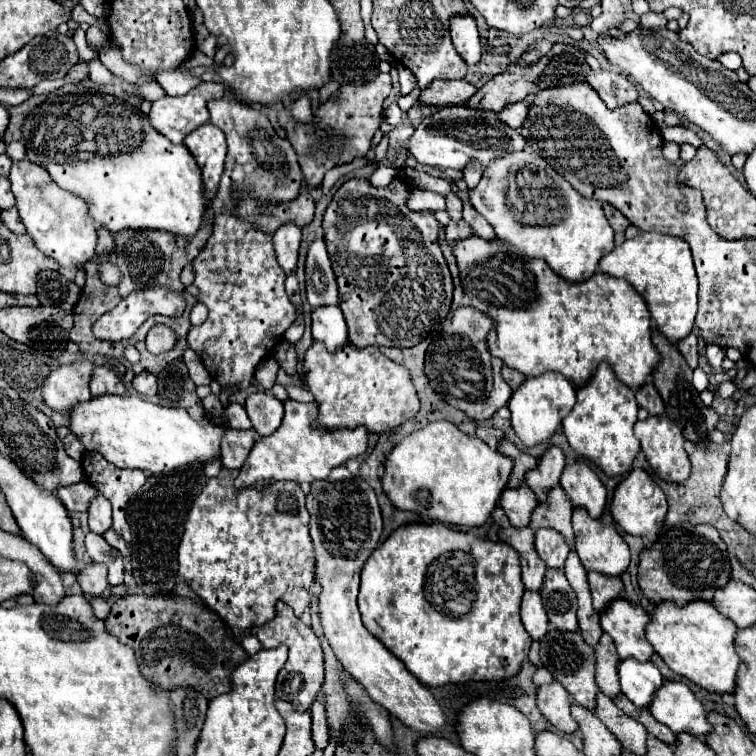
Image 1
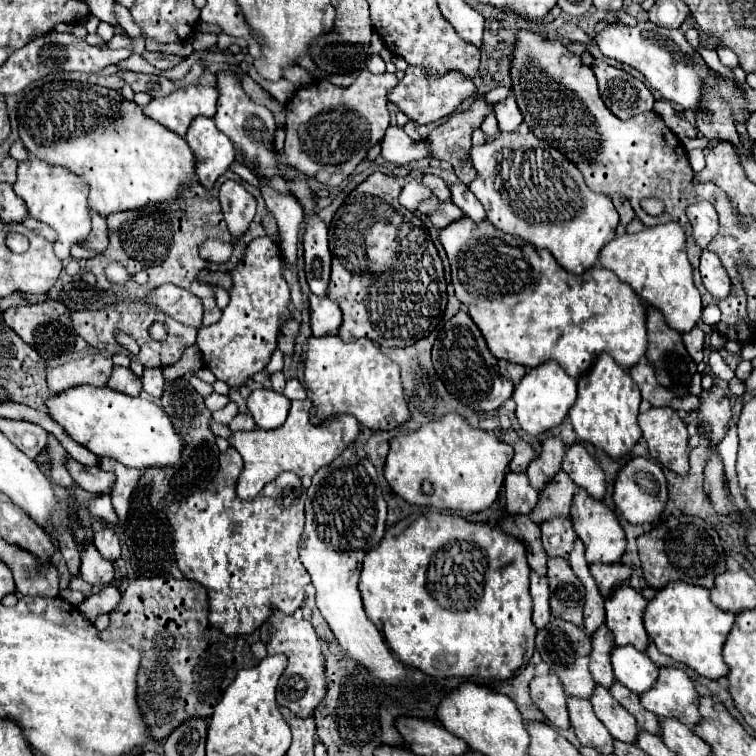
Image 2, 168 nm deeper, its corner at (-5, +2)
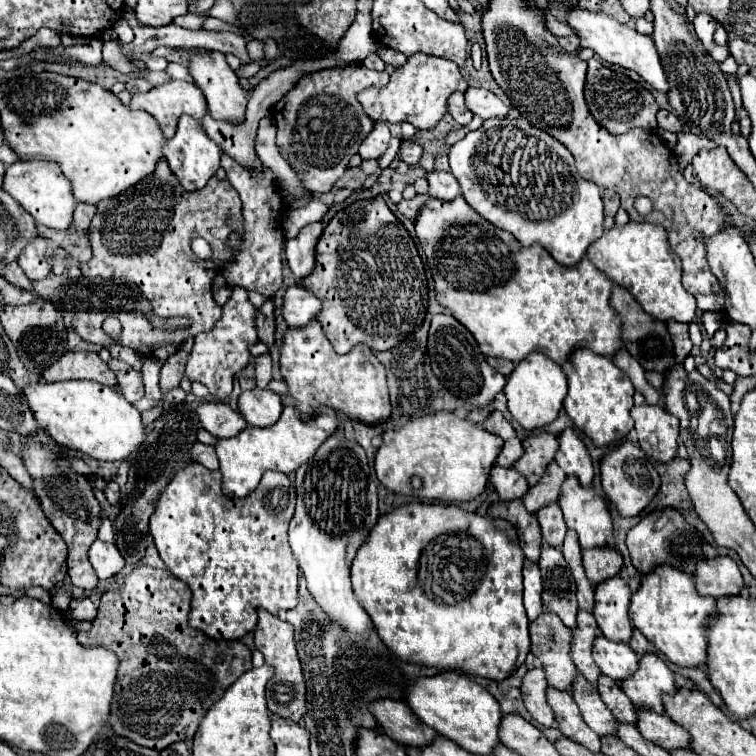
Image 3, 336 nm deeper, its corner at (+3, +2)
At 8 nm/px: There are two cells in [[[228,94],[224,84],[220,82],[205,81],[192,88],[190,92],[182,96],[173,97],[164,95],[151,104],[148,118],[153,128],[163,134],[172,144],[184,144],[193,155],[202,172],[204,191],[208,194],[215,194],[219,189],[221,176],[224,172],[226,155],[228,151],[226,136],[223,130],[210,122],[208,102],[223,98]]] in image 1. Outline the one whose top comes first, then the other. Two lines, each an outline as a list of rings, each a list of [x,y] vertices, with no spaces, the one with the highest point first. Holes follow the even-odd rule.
[[[202,81],[202,83],[199,83],[198,86],[195,86],[190,92],[182,96],[173,97],[164,95],[158,98],[158,100],[155,100],[155,102],[151,104],[150,112],[148,112],[147,116],[153,128],[167,137],[172,144],[184,144],[185,136],[187,136],[191,130],[210,121],[210,113],[207,106],[208,102],[223,98],[226,94],[228,94],[228,92],[223,83]]]
[[[210,121],[205,122],[185,136],[184,146],[201,169],[204,191],[215,194],[219,189],[228,151],[223,130]]]

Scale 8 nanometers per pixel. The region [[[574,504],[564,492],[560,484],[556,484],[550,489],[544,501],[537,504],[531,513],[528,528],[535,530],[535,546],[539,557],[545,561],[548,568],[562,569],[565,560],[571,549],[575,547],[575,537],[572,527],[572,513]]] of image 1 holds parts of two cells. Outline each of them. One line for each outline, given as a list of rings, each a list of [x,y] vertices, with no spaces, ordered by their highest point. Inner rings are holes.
[[[556,484],[550,489],[544,501],[537,504],[531,513],[528,528],[541,529],[553,528],[560,532],[571,549],[575,547],[575,537],[572,527],[572,513],[574,504],[564,492],[560,484]]]
[[[553,528],[535,530],[535,546],[539,557],[548,568],[562,569],[571,550],[565,537]]]

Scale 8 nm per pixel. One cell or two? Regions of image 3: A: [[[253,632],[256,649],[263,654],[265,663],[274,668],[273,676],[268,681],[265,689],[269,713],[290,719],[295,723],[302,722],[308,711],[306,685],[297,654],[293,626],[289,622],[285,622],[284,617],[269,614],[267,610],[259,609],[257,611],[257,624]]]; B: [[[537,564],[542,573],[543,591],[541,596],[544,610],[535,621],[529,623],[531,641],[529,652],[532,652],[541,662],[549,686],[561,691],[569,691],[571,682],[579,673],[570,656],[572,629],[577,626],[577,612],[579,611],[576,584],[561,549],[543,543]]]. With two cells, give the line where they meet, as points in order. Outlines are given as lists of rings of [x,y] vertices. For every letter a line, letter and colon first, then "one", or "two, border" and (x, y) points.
A: one
B: two, border (544, 610), (553, 611), (571, 629)

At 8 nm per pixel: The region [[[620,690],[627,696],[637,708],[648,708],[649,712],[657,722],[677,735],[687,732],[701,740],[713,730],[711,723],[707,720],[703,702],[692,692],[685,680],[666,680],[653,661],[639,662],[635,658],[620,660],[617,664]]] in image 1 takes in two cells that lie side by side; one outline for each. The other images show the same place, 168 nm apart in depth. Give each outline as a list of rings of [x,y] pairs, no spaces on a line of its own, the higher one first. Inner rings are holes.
[[[635,658],[617,664],[620,690],[637,708],[648,708],[655,692],[663,685],[663,676],[653,661],[639,662]]]
[[[666,680],[649,703],[649,712],[657,722],[677,735],[687,732],[701,740],[713,730],[700,701],[685,680]]]

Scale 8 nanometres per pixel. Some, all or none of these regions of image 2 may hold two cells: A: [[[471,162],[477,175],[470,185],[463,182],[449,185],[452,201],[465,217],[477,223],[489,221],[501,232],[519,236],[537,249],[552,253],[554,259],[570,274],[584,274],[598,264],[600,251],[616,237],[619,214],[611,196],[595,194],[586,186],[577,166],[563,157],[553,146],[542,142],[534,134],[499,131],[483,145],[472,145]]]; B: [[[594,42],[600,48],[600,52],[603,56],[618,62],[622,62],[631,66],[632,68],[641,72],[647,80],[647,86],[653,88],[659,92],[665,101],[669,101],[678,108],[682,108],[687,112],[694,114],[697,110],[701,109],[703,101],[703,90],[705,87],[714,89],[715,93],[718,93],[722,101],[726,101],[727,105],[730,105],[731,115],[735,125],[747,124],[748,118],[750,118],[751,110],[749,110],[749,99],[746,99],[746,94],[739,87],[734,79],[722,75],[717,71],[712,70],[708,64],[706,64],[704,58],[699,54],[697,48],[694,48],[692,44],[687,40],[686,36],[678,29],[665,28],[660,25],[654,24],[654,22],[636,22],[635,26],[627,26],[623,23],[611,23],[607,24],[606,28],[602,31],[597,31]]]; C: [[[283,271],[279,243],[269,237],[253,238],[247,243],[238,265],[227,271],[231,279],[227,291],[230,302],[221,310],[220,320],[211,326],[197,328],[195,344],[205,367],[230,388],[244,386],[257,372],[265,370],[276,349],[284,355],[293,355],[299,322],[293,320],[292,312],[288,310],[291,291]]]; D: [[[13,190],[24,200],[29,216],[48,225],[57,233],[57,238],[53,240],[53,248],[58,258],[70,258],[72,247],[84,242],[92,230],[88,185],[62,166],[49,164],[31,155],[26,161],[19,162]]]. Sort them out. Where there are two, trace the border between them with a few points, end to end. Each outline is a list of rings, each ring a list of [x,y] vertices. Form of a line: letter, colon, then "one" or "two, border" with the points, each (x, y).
A: two, border (468, 185), (469, 190), (483, 207), (487, 220)
B: one
C: two, border (292, 319), (285, 320), (281, 324), (277, 335), (277, 348)
D: one

